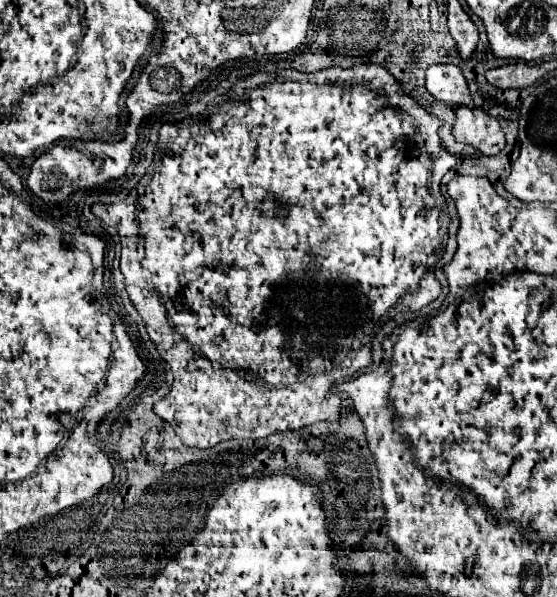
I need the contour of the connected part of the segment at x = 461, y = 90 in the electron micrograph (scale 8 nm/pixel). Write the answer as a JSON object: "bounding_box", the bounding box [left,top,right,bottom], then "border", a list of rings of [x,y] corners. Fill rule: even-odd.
{"bounding_box":[426,65,474,107],"border":[[[432,65],[432,67],[428,67],[428,71],[426,71],[426,89],[436,101],[450,103],[452,107],[462,107],[462,105],[464,107],[474,107],[468,85],[466,85],[466,79],[464,79],[460,67],[456,67],[456,65]]]}

